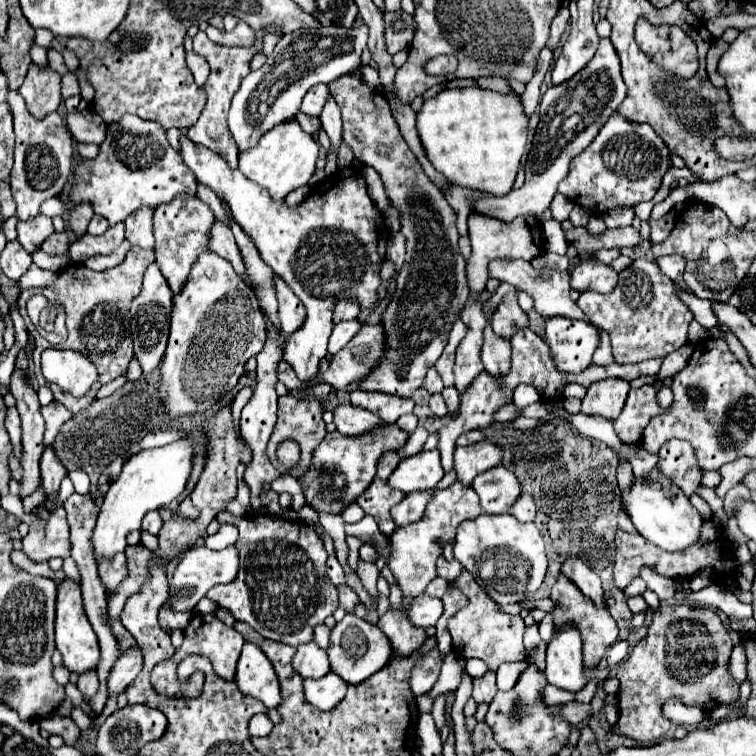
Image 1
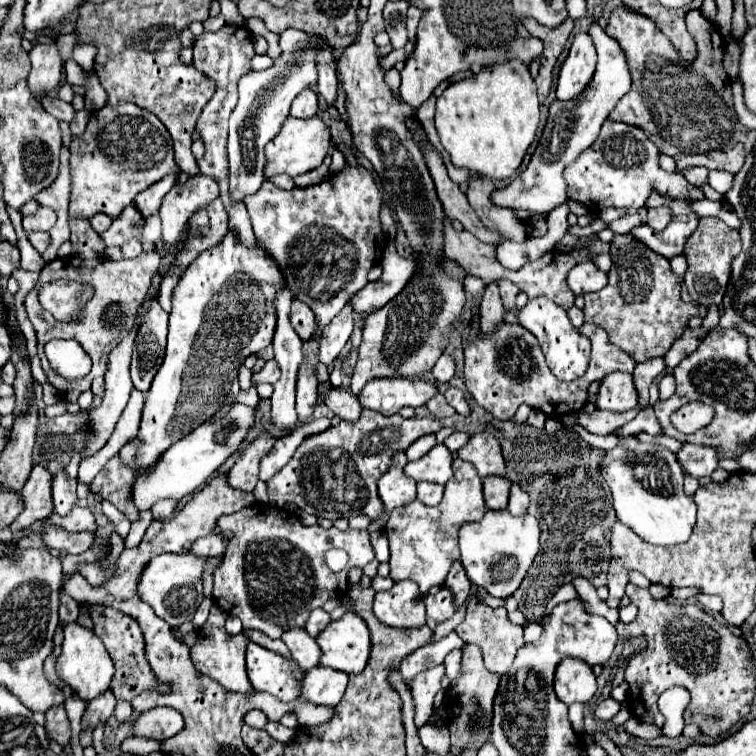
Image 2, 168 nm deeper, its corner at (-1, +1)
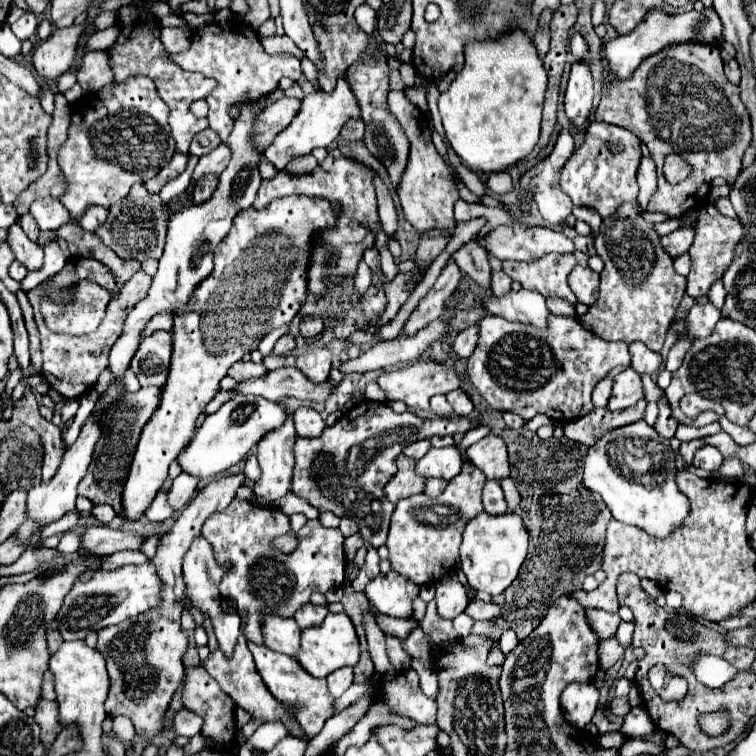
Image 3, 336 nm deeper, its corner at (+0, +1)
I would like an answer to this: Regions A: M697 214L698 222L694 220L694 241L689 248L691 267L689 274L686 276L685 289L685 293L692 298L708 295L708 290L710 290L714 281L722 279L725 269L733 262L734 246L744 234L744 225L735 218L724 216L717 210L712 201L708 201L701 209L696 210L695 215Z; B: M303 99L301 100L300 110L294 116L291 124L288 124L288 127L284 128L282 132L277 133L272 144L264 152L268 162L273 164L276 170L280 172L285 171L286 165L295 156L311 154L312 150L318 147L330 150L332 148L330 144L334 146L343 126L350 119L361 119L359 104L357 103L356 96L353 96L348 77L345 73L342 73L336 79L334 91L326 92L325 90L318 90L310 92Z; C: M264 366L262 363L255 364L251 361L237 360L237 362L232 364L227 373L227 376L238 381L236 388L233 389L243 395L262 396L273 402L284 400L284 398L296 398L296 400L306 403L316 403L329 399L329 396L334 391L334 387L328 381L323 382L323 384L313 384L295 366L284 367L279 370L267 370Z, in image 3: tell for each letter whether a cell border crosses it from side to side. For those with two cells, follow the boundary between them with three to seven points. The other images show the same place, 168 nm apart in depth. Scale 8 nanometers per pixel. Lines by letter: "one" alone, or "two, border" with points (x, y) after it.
A: one
B: one
C: two, border (267, 370), (262, 376), (243, 379), (238, 382)

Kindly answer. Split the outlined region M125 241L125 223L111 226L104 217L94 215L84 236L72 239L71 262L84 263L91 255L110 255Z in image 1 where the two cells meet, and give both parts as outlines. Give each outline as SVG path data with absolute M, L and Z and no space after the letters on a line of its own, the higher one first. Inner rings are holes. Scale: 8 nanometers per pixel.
M95 214L88 225L87 232L89 235L98 236L105 233L109 227L111 227L111 225L109 224L108 220Z
M121 222L102 235L93 236L87 232L84 236L72 239L69 247L71 262L84 263L91 255L110 255L125 241L125 223Z

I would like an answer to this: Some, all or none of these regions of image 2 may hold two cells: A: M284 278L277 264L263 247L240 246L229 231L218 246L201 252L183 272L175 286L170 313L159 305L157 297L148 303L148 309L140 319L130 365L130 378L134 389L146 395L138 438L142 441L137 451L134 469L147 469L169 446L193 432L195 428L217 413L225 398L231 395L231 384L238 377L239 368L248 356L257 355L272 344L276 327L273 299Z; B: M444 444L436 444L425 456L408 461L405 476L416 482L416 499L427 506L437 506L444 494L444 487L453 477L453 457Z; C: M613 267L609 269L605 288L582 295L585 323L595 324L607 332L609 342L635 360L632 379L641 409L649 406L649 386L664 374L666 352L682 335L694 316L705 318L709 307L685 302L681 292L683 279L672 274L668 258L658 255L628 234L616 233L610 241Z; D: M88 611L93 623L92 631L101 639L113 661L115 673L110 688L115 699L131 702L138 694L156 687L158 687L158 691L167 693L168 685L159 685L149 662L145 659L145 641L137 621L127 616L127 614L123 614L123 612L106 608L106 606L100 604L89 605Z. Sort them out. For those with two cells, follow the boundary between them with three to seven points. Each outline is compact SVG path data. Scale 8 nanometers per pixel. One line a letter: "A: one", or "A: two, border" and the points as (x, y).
A: two, border (169, 313), (167, 316), (164, 355), (145, 393)
B: two, border (416, 483), (421, 480), (431, 481), (439, 483), (443, 487)
C: two, border (663, 358), (653, 357), (636, 363)
D: one

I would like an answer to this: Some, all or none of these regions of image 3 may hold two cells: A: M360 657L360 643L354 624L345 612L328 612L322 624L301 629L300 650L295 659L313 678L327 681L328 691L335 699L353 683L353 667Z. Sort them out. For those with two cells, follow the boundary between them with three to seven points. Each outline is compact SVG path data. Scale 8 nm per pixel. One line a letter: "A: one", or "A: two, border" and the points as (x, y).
A: two, border (352, 667), (339, 667), (331, 671), (324, 678)

